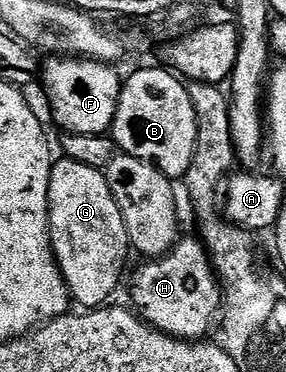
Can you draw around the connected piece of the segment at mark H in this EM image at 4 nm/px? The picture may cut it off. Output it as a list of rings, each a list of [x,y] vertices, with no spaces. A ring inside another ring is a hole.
[[[182,236],[164,257],[144,262],[145,266],[133,277],[132,308],[158,333],[197,343],[208,338],[205,336],[212,325],[214,328],[223,305],[223,294],[204,244],[193,237]]]

